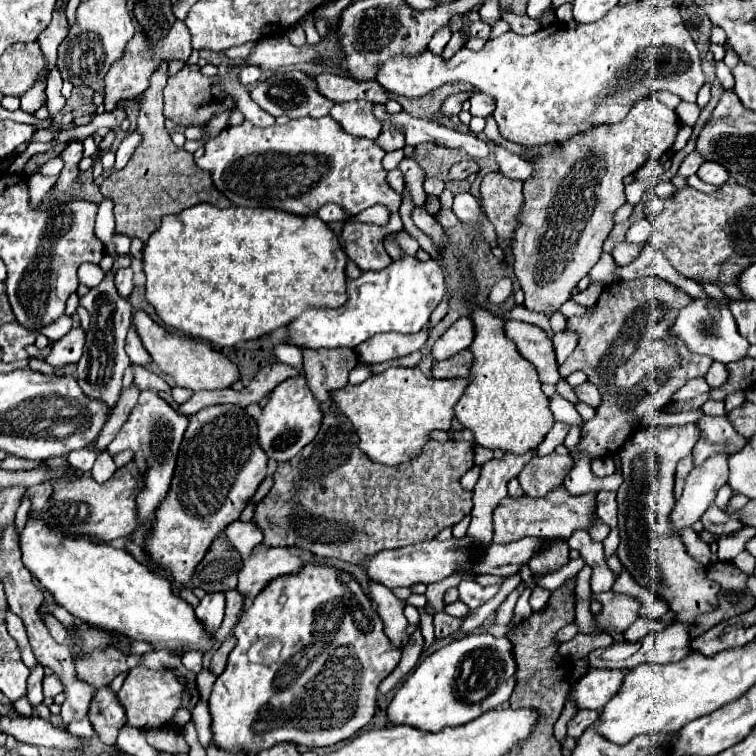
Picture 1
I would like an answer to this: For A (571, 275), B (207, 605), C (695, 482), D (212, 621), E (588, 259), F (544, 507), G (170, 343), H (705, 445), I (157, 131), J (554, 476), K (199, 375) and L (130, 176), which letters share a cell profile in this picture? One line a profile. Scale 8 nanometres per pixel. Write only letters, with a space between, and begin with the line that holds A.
A E
B D
C
F
G K
H
I L
J

